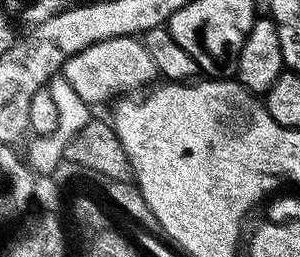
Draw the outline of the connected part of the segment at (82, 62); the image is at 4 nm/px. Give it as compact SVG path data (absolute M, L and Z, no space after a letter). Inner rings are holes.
M128 36L101 40L77 52L63 66L61 75L73 86L81 100L95 104L107 101L110 103L120 92L138 91L135 90L138 86L150 87L156 81L154 78L157 78L157 71L153 57L146 50L144 43L138 37L135 39L134 36Z

